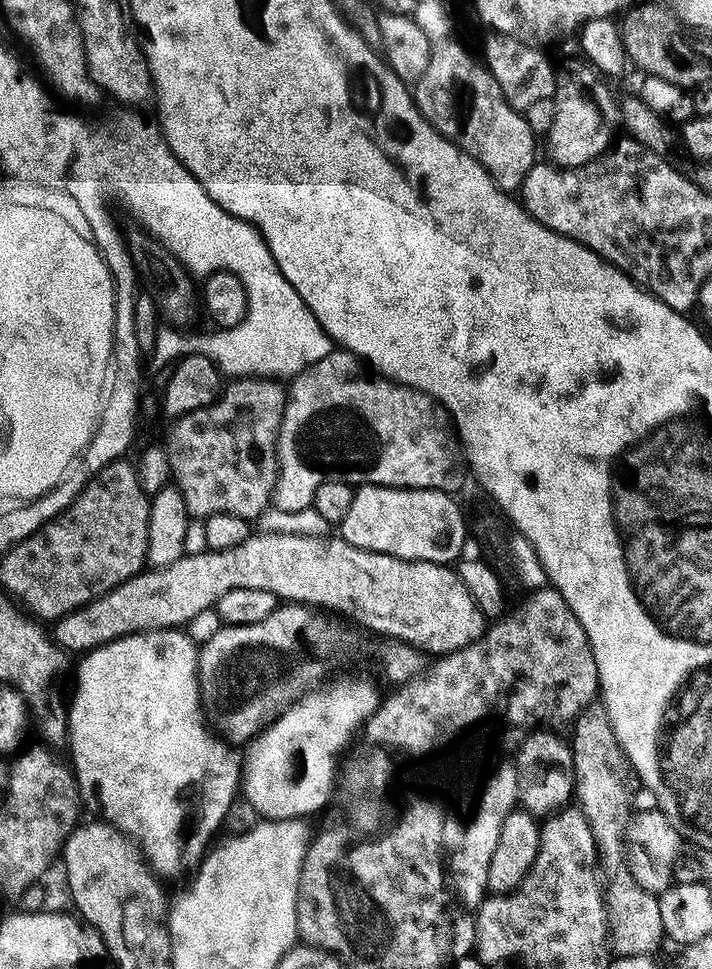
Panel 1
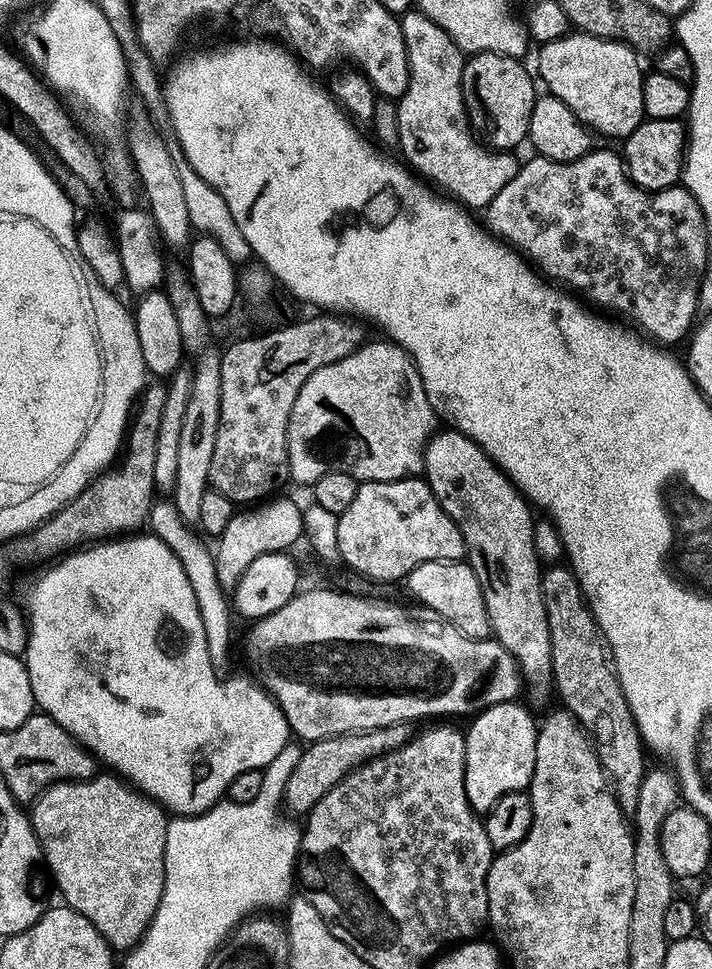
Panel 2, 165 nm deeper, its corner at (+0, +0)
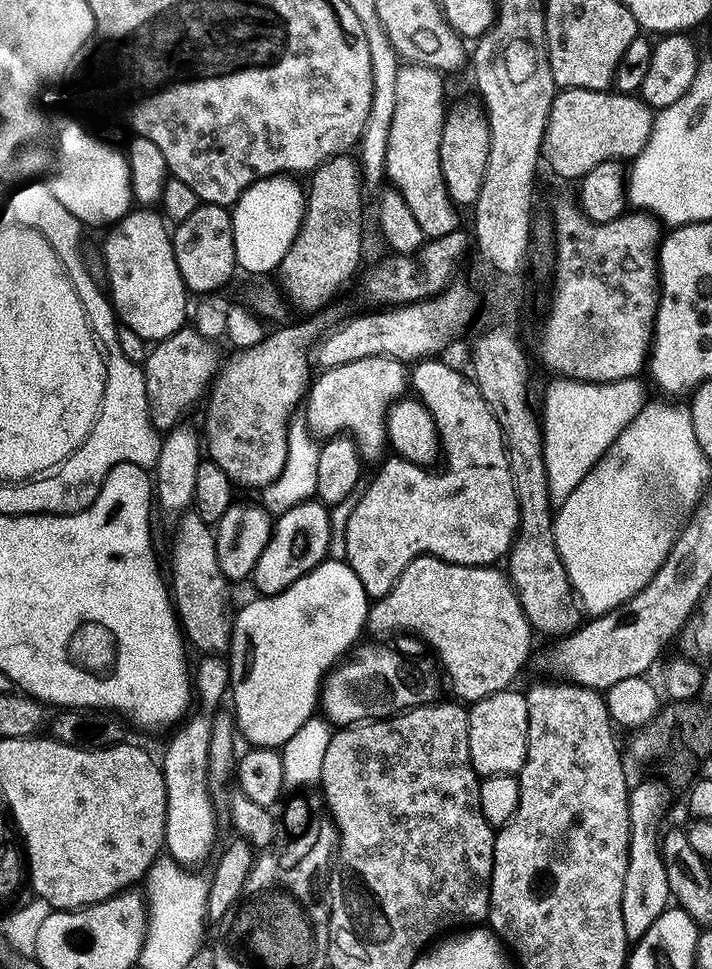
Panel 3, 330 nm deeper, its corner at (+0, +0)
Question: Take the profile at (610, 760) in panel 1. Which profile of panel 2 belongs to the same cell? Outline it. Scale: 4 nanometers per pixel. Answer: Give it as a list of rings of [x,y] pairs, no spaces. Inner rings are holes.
[[[548,566],[543,569],[540,577],[540,585],[544,591],[544,605],[546,606],[546,618],[550,626],[550,646],[552,647],[552,679],[554,681],[554,692],[558,697],[560,695],[559,703],[567,708],[576,721],[580,723],[580,727],[588,734],[588,739],[592,741],[593,748],[596,749],[596,757],[600,760],[600,765],[603,766],[605,772],[608,773],[611,783],[614,785],[616,793],[616,801],[620,804],[626,814],[635,813],[638,806],[638,790],[642,786],[642,778],[646,771],[646,763],[644,764],[644,752],[646,753],[646,745],[644,739],[640,737],[640,728],[636,725],[636,719],[632,713],[632,707],[626,702],[626,694],[622,690],[620,680],[616,676],[615,667],[610,659],[610,653],[605,645],[603,636],[600,635],[600,628],[596,624],[595,618],[592,616],[592,611],[588,609],[588,601],[584,599],[584,592],[580,589],[580,583],[575,574],[572,573],[571,567],[568,566]]]

